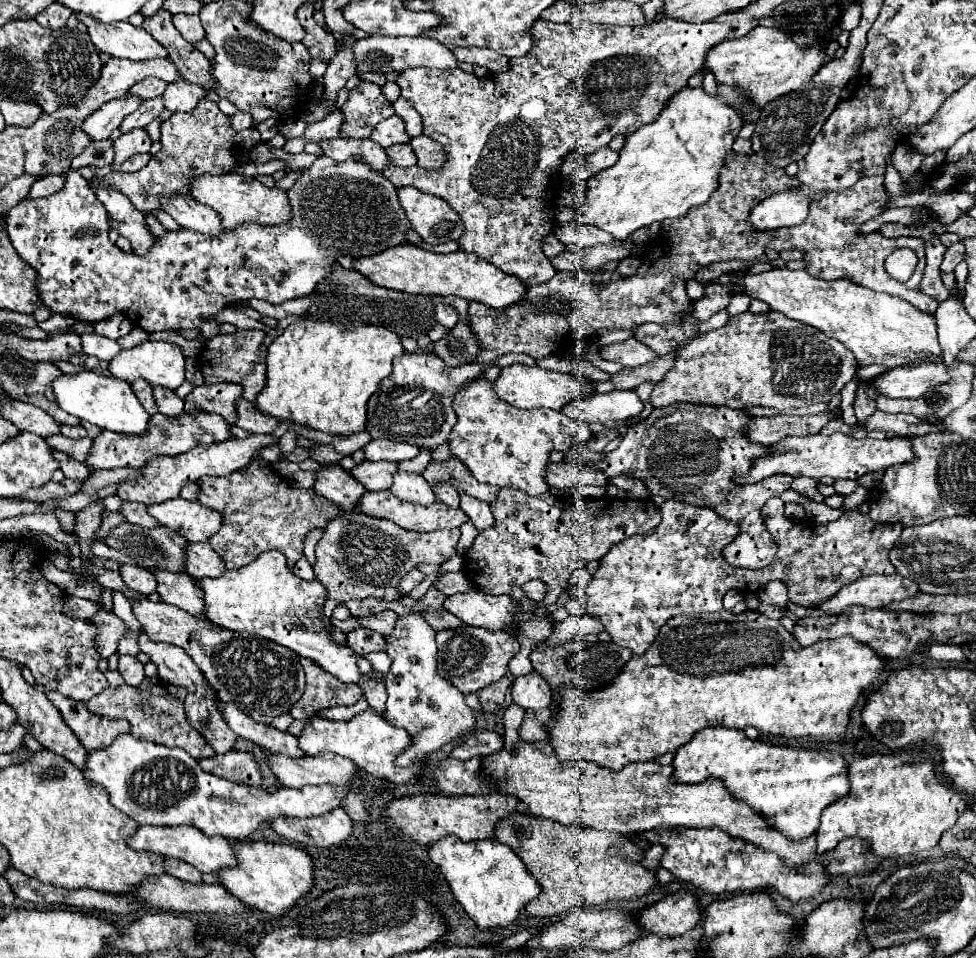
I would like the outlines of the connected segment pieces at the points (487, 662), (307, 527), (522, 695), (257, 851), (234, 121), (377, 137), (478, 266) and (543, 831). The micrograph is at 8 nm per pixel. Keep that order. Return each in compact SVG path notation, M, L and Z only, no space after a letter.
M464 626L458 630L440 630L438 644L438 670L440 676L452 682L460 692L478 692L480 688L498 682L508 672L508 662L518 654L518 640L502 630L486 630Z
M254 458L246 470L230 476L210 476L198 480L198 502L222 514L222 528L210 538L210 546L218 552L228 570L250 564L266 550L278 550L286 556L292 568L302 556L302 544L310 530L326 528L338 516L338 504L314 494L314 490L300 490L280 478L262 458Z
M530 672L526 676L518 676L512 684L512 698L518 706L526 710L542 710L550 706L552 690L550 684L538 674Z
M232 842L238 864L234 868L222 868L218 874L220 884L230 890L242 904L268 912L272 916L282 916L286 910L304 896L314 884L314 862L308 852L290 844L270 844L270 842Z
M236 112L234 116L230 116L230 126L232 126L236 132L246 130L246 128L252 126L252 118L250 118L250 114L246 114L246 112Z
M390 116L386 120L382 120L374 132L370 134L370 138L380 144L382 148L388 148L392 144L406 144L410 140L406 128L404 128L404 120L398 116Z
M400 244L380 254L358 258L352 262L352 266L372 284L382 288L422 296L460 296L464 300L482 302L490 308L506 308L522 300L526 294L526 286L518 278L504 274L494 264L462 250L456 250L452 254L436 254L412 244Z
M514 812L514 814L506 816L504 820L500 820L494 826L494 836L496 836L496 840L500 840L502 844L506 844L514 850L514 854L524 862L526 870L542 886L542 892L538 894L538 898L528 902L524 908L530 916L550 918L564 910L576 908L576 906L588 908L588 906L598 906L598 904L606 904L612 900L640 898L656 886L656 874L646 870L640 864L640 860L644 856L642 848L638 848L630 838L624 838L624 836L614 838L614 836L606 836L602 832L590 830L586 826L578 826L578 824L564 826L554 820L548 820L542 816L528 816L522 812Z

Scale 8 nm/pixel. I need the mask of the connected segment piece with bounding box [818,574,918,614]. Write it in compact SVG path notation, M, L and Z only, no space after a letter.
M900 574L866 576L838 590L838 594L834 594L834 598L828 598L828 602L822 602L818 610L824 614L842 614L850 606L882 608L886 604L912 598L914 594L918 594L916 582Z

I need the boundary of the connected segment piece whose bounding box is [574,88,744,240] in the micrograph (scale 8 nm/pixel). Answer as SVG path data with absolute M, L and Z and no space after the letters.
M684 88L684 90L680 90L680 92L670 100L670 104L664 108L664 112L662 112L652 124L642 126L640 130L636 130L634 134L628 136L626 146L624 146L624 150L620 152L620 160L618 160L612 168L602 170L602 172L598 172L594 178L588 180L588 190L586 190L582 202L576 202L576 204L574 204L574 208L576 208L576 224L578 224L578 226L598 226L598 228L602 228L604 232L612 234L614 240L626 240L626 238L630 238L632 232L636 232L636 230L642 228L642 226L648 226L648 224L652 224L652 222L662 222L662 220L666 220L666 218L680 218L680 216L684 216L692 206L704 204L704 202L712 196L712 192L718 188L718 172L720 172L720 168L722 168L722 164L724 164L726 154L732 152L732 142L734 142L734 138L738 136L738 130L742 128L742 124L744 124L744 120L742 120L732 108L728 110L728 108L724 106L724 102L718 100L718 96L712 98L712 96L708 96L702 88Z

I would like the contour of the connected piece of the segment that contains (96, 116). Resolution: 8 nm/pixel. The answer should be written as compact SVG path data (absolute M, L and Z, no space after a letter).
M124 96L118 100L110 100L106 102L102 108L98 108L94 114L90 114L84 122L82 122L82 132L90 138L90 140L106 140L110 138L112 130L118 128L124 120L124 116L132 114L138 106L140 106L140 98L136 96Z

